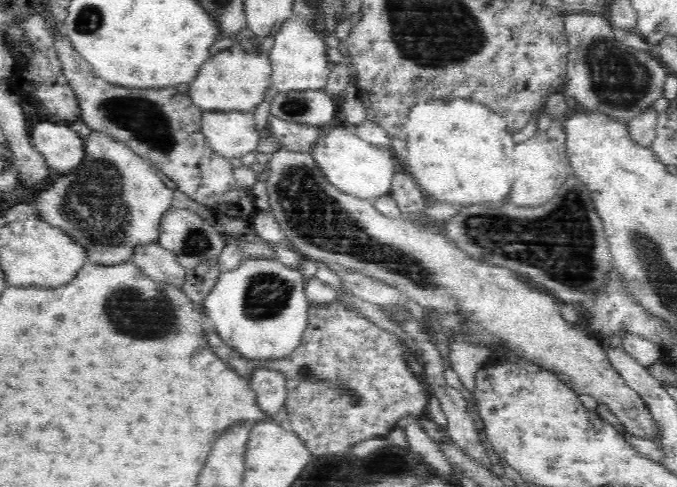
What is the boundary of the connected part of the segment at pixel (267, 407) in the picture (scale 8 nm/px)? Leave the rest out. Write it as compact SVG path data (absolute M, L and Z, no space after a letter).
M260 368L252 371L248 382L254 391L256 406L268 416L268 420L280 419L286 398L283 376L267 368Z

